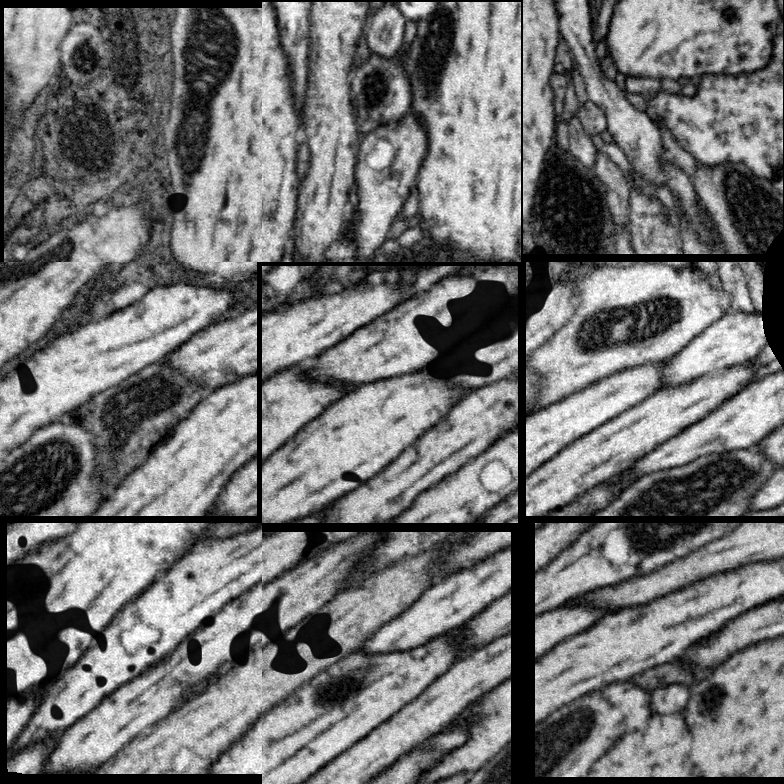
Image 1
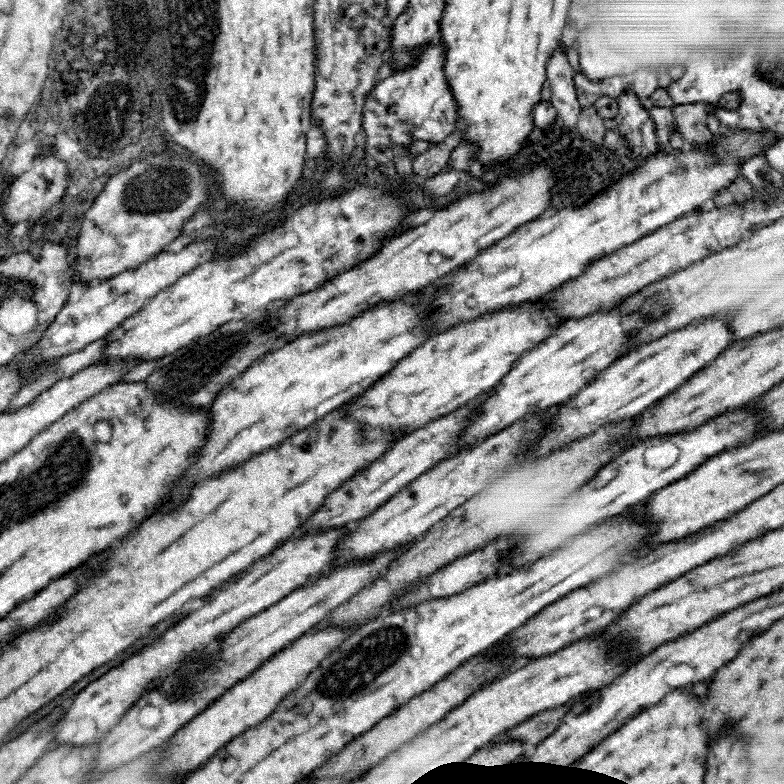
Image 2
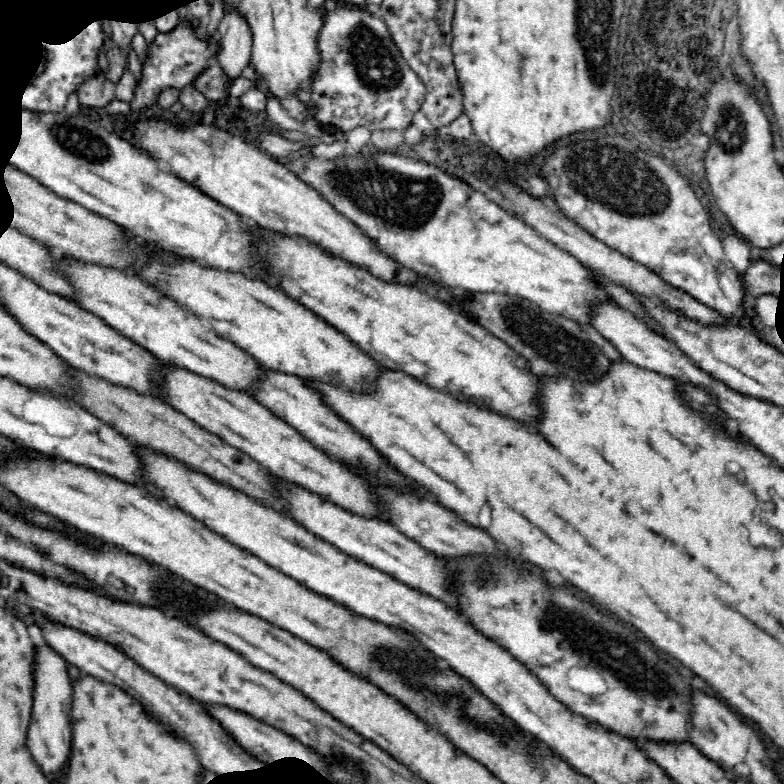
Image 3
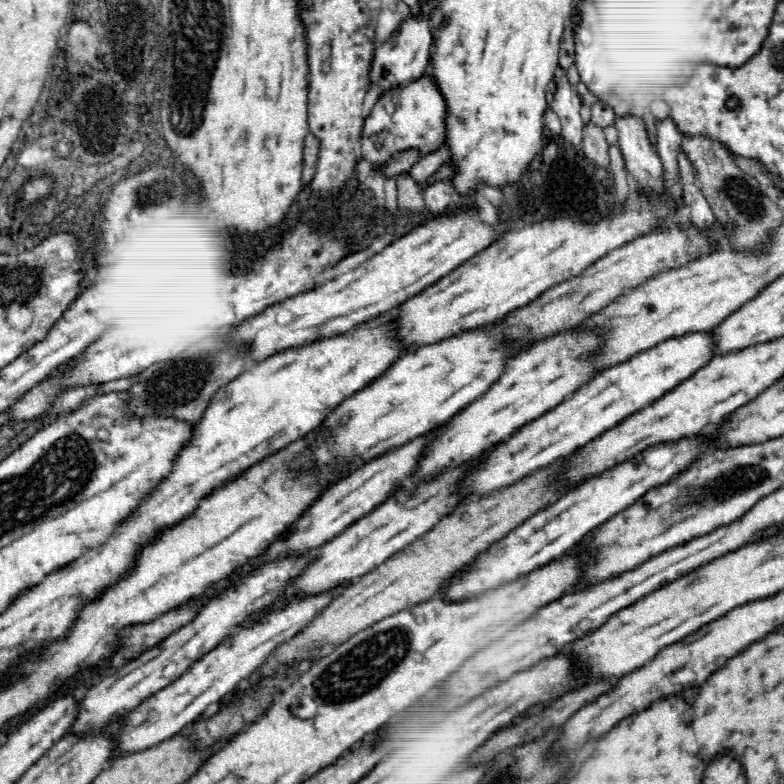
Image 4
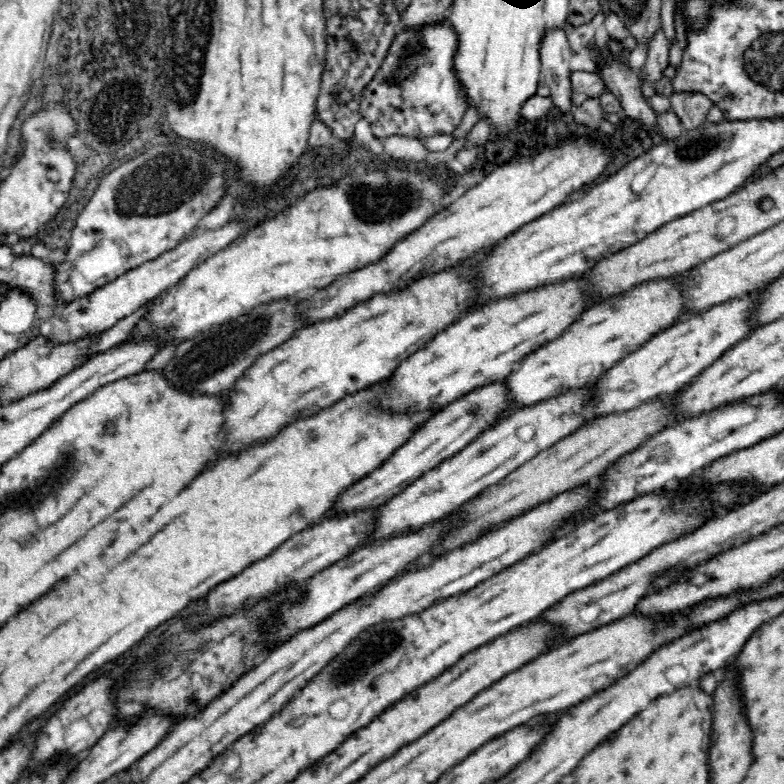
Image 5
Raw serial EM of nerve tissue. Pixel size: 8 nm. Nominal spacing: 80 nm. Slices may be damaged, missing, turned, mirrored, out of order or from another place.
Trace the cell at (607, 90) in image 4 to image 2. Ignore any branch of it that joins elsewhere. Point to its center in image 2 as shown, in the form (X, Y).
(597, 61)

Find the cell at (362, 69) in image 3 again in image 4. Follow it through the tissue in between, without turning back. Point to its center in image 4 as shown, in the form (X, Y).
(411, 118)

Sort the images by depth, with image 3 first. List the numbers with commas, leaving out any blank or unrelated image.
3, 5, 2, 4, 1

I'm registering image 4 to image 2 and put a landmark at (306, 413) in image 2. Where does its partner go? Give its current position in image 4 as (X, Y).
(306, 413)

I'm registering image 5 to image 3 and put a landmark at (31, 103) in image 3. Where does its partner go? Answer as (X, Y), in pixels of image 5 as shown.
(752, 103)

